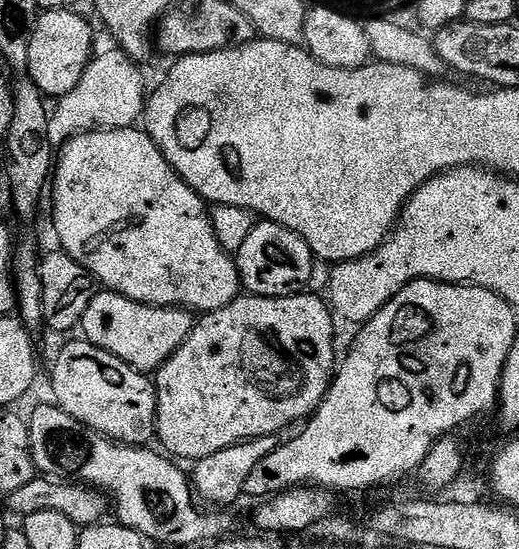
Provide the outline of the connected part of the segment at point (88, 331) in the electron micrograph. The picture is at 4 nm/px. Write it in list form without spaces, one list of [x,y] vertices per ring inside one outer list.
[[[102,290],[94,295],[88,310],[84,310],[80,332],[90,343],[95,344],[100,350],[120,358],[120,362],[132,366],[137,372],[154,374],[177,352],[178,347],[188,338],[195,323],[195,317],[185,308],[157,308],[151,304],[141,304],[135,300],[129,300],[109,290]]]

